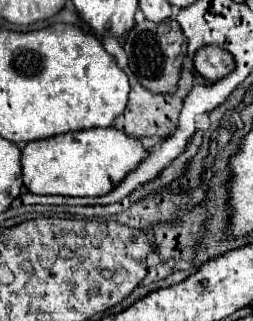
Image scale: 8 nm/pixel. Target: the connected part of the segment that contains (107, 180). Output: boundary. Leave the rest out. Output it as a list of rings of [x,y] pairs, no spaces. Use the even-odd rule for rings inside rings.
[[[89,128],[43,140],[33,140],[23,148],[23,182],[31,194],[59,196],[103,196],[127,178],[149,150],[141,140],[123,134],[117,128]]]

